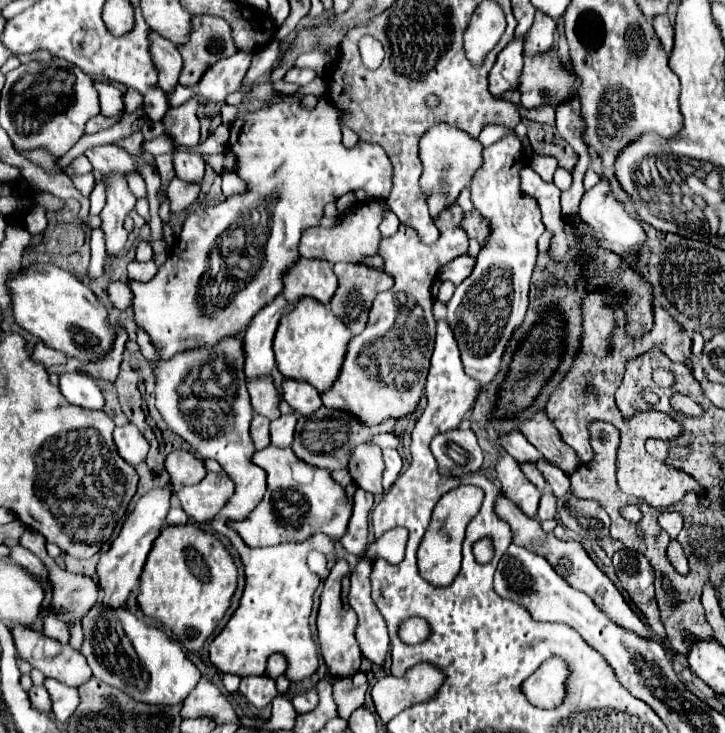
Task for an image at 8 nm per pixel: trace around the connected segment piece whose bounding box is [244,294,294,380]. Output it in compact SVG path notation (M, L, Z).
M278 294L270 304L266 304L248 324L244 332L244 348L246 348L246 376L252 380L254 376L262 376L272 372L276 366L272 338L282 316L290 314L294 304L290 304L282 294Z

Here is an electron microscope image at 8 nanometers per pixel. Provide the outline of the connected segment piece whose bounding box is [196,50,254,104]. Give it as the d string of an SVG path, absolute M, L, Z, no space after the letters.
M240 50L234 56L214 64L214 68L210 68L210 72L206 72L206 76L202 76L202 80L198 82L198 96L222 104L228 94L240 90L252 58L254 52Z

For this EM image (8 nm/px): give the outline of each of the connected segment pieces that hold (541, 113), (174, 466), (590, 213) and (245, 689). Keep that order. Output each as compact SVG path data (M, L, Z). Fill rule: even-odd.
M517 104L516 106L522 118L539 121L542 124L545 123L550 126L555 125L555 109L551 106L546 105L536 109L526 109L520 104Z
M178 452L170 454L166 458L166 470L172 478L172 484L176 488L182 486L192 486L192 484L198 484L200 480L204 480L206 476L206 468L204 468L204 462L200 458L196 458L194 454L190 452L182 452L182 456Z
M600 180L594 188L586 190L586 194L580 200L580 220L584 224L588 224L590 228L594 228L596 232L602 234L602 238L614 248L614 250L624 250L628 254L634 254L636 250L640 250L646 242L646 232L642 230L640 222L634 220L630 216L630 212L624 208L624 204L612 194L610 182L608 180Z
M252 676L252 678L242 678L242 684L240 684L240 692L242 696L256 708L266 708L276 696L286 696L286 694L294 694L296 688L290 688L288 692L278 692L278 694L272 694L272 678L268 676Z

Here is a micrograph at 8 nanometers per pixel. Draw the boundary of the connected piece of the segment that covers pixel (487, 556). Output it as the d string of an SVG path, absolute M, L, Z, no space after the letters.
M482 538L476 542L476 560L482 564L486 564L493 558L493 545L490 538Z

